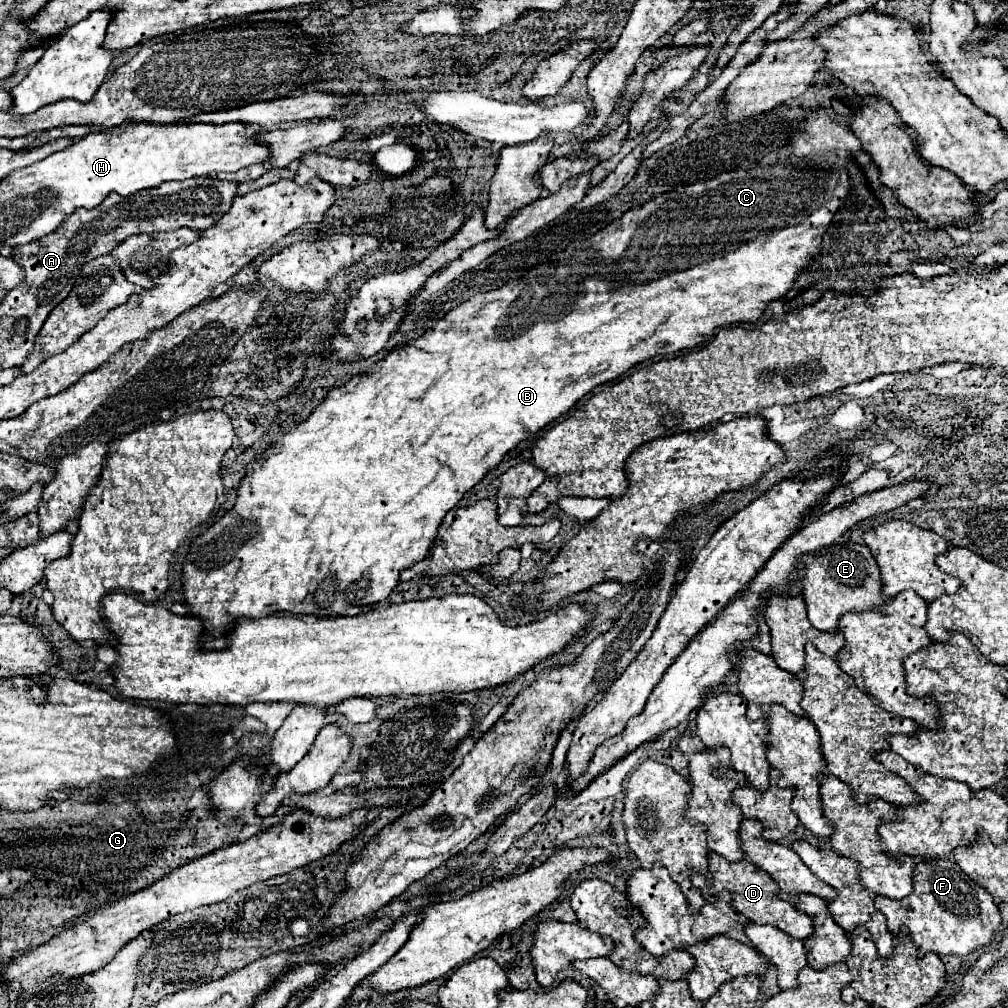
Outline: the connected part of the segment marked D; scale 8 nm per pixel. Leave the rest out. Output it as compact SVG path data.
M710 854L710 872L714 876L714 884L710 886L698 872L692 876L694 884L704 888L704 898L708 902L716 902L716 896L722 890L730 890L732 894L732 906L736 908L736 912L740 912L742 916L746 916L750 922L754 924L770 924L776 926L780 930L784 930L790 938L796 940L806 940L812 936L812 920L808 918L808 914L796 910L790 902L784 902L784 898L780 896L780 888L776 886L776 882L772 880L772 876L760 868L756 868L748 858L740 860L740 862L728 862L722 856Z

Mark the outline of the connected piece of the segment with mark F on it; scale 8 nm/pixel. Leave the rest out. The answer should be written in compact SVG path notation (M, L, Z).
M932 860L932 862L920 862L914 870L914 892L902 900L892 900L886 896L876 896L876 908L888 918L888 930L892 932L892 936L900 936L900 928L906 926L920 958L924 954L938 954L938 956L968 956L974 950L988 946L998 930L1000 930L1000 912L998 906L994 904L992 896L980 888L978 884L972 882L972 878L968 878L968 874L964 874L960 870L960 866L956 866L956 862L952 860Z

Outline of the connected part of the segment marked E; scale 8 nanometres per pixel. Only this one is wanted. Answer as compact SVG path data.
M848 540L848 544L830 546L820 556L804 556L804 562L806 574L802 580L802 596L808 608L808 620L816 630L834 634L836 630L840 630L838 622L844 614L868 612L884 604L880 570L866 544L856 544Z

